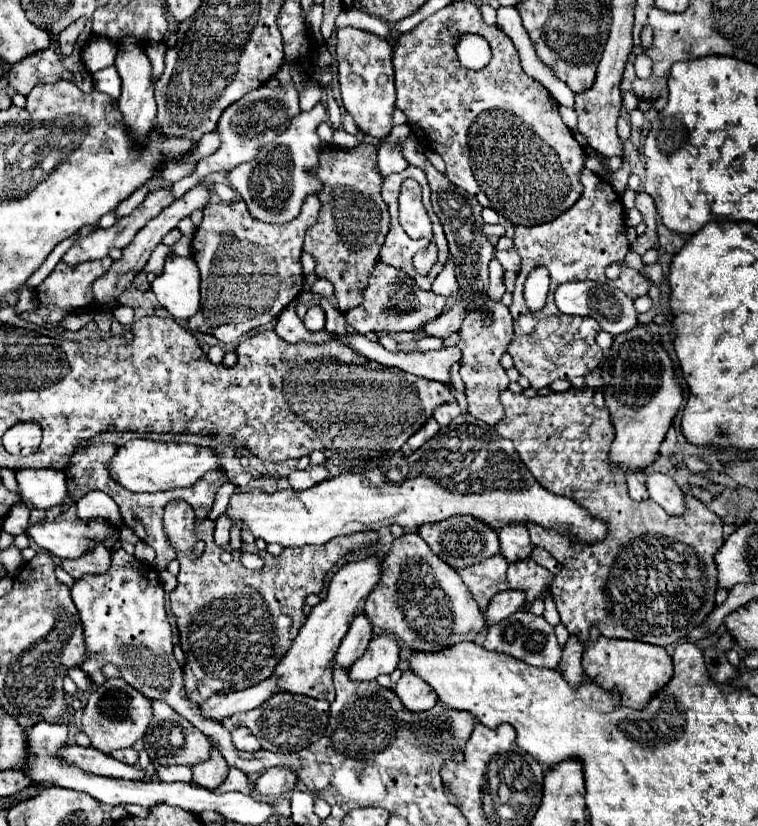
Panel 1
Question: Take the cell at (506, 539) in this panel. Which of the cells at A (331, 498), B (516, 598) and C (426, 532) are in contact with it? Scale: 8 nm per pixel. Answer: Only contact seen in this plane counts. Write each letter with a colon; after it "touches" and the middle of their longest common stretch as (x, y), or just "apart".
A: touches (512, 522)
B: apart
C: touches (499, 541)

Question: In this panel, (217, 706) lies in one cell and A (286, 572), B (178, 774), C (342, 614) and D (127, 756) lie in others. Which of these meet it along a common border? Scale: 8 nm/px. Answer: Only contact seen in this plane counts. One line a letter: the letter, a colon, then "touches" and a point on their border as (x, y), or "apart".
A: touches (238, 689)
B: apart
C: touches (279, 679)
D: apart

